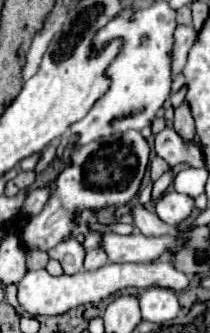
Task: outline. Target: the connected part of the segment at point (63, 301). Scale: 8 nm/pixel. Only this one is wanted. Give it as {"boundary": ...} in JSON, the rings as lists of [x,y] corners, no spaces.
{"boundary":[[[151,262],[151,264],[109,264],[95,272],[79,272],[75,276],[51,276],[47,270],[29,270],[17,284],[19,306],[29,316],[59,316],[81,304],[97,304],[99,300],[115,294],[121,288],[151,288],[161,286],[173,292],[181,292],[189,286],[189,276],[171,268],[169,262]]]}

